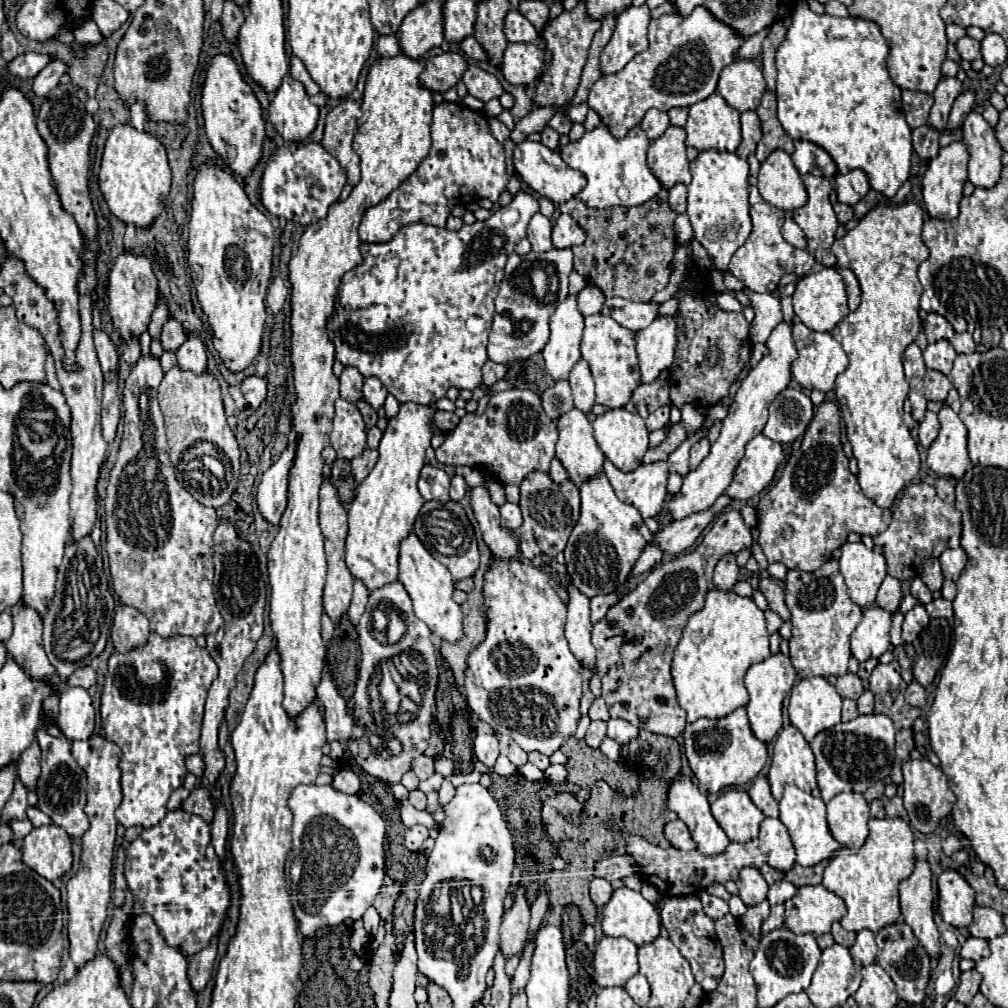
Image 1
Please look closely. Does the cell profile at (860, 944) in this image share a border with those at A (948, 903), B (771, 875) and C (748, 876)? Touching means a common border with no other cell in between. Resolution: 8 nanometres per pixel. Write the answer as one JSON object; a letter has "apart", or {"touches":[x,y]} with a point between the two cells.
{"A":"apart","B":"apart","C":"apart"}

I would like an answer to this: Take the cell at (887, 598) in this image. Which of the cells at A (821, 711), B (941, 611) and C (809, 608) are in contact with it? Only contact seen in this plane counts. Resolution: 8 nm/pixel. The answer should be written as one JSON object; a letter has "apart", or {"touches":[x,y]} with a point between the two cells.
{"A":"apart","B":"apart","C":"apart"}

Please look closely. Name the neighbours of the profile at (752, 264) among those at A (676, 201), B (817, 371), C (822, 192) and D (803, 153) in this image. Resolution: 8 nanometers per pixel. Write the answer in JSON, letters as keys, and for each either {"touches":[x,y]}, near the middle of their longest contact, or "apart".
{"A":"apart","B":"apart","C":{"touches":[814,258]},"D":"apart"}

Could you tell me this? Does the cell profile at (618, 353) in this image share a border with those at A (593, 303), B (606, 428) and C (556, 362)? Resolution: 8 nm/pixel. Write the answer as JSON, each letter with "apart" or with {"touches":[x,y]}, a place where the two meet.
{"A":{"touches":[591,314]},"B":{"touches":[616,407]},"C":{"touches":[581,337]}}

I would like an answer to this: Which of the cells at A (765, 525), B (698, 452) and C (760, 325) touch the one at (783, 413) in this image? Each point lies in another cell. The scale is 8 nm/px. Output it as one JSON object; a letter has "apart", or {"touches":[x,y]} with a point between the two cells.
{"A":{"touches":[810,421]},"B":"apart","C":"apart"}

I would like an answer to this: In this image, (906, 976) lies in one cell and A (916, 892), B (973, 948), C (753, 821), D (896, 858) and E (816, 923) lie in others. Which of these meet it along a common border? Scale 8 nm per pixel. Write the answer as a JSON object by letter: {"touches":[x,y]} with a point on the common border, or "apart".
{"A":{"touches":[916,937]},"B":"apart","C":"apart","D":{"touches":[887,925]},"E":"apart"}

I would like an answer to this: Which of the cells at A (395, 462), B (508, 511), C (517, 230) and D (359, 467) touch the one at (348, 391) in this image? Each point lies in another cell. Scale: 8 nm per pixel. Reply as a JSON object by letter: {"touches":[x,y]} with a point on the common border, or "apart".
{"A":"apart","B":"apart","C":{"touches":[356,369]},"D":"apart"}

